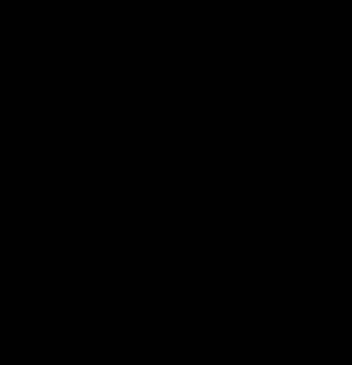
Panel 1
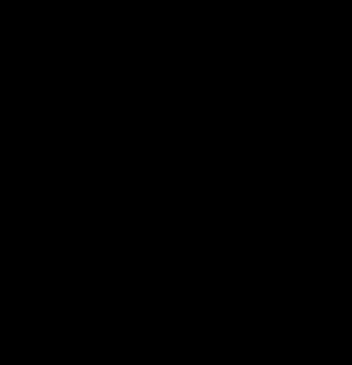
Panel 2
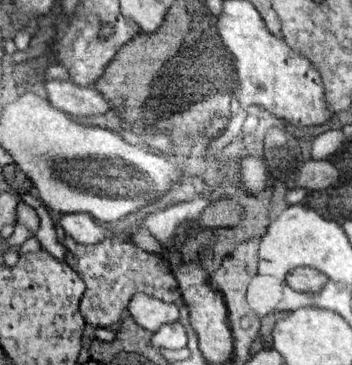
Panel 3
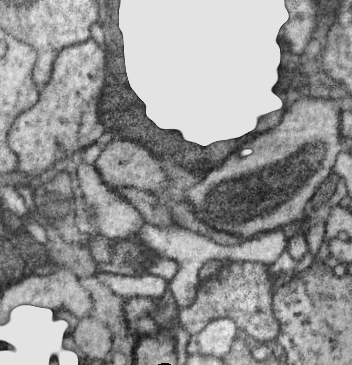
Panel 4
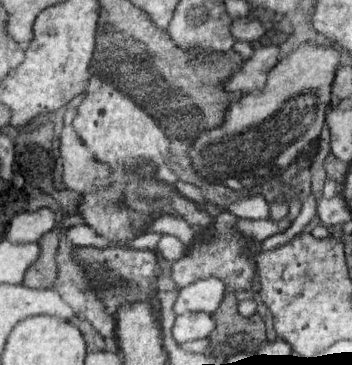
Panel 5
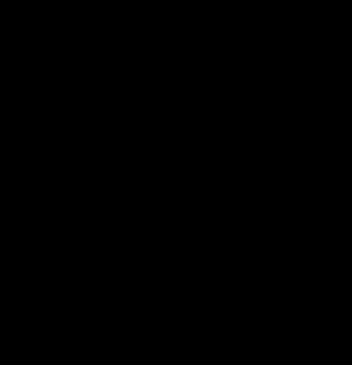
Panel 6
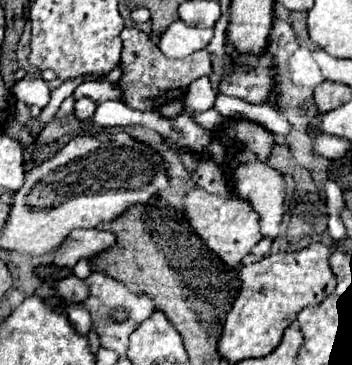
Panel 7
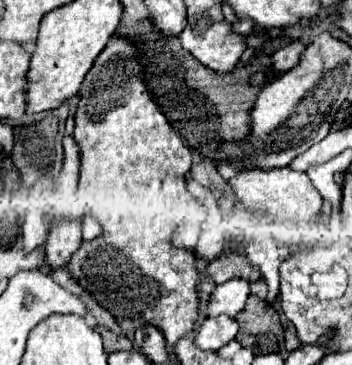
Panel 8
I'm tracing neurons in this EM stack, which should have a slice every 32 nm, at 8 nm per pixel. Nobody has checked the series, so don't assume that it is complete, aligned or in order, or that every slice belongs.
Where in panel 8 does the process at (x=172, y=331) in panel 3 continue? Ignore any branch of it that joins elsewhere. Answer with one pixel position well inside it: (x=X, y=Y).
(x=217, y=331)

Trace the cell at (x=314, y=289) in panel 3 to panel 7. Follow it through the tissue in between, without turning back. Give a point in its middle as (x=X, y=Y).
(x=328, y=94)

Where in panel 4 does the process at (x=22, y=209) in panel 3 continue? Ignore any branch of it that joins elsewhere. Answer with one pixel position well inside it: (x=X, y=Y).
(x=316, y=234)

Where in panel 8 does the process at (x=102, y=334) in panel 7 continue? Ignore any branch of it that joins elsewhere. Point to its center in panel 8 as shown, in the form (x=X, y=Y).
(x=209, y=37)

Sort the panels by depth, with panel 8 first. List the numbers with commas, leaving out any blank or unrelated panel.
8, 5, 7, 4, 3

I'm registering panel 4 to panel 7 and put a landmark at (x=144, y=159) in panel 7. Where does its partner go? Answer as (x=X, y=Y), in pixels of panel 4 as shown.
(x=224, y=213)

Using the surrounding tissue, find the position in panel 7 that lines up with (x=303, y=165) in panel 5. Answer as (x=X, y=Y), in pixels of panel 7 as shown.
(x=52, y=142)

